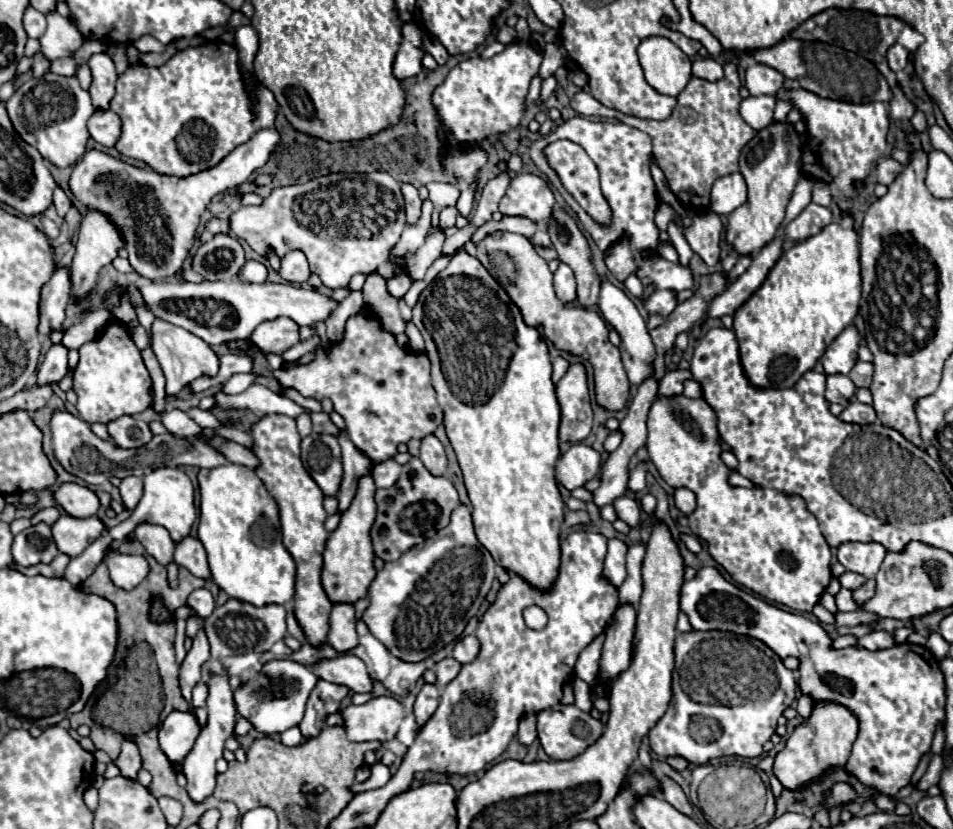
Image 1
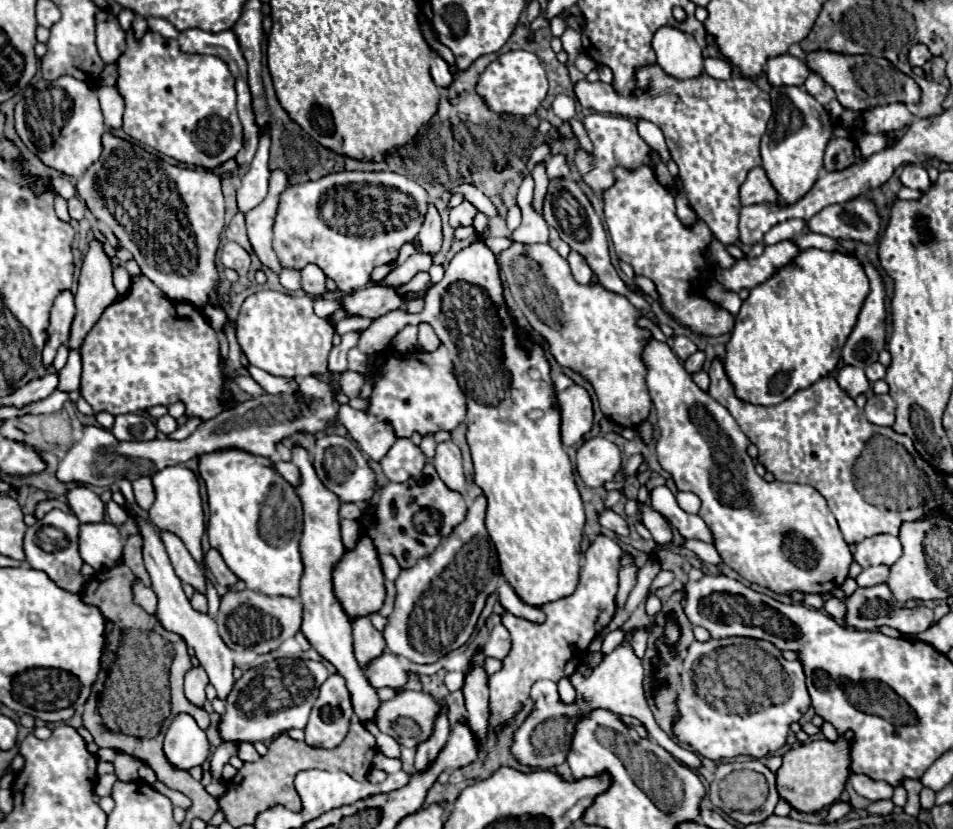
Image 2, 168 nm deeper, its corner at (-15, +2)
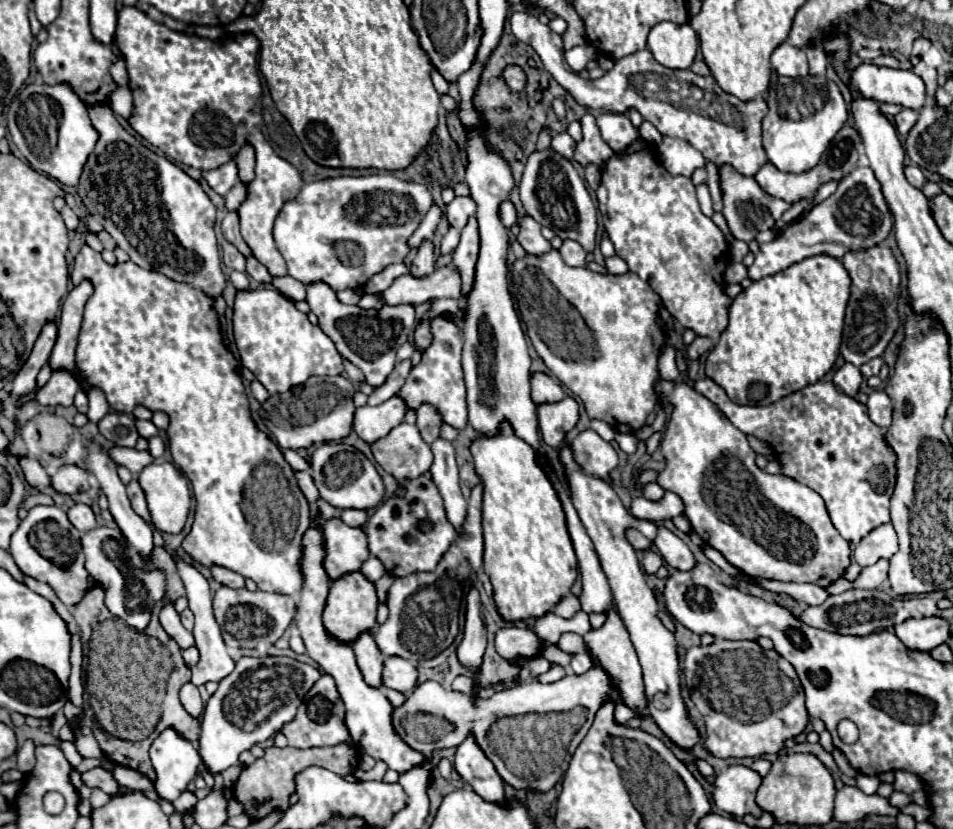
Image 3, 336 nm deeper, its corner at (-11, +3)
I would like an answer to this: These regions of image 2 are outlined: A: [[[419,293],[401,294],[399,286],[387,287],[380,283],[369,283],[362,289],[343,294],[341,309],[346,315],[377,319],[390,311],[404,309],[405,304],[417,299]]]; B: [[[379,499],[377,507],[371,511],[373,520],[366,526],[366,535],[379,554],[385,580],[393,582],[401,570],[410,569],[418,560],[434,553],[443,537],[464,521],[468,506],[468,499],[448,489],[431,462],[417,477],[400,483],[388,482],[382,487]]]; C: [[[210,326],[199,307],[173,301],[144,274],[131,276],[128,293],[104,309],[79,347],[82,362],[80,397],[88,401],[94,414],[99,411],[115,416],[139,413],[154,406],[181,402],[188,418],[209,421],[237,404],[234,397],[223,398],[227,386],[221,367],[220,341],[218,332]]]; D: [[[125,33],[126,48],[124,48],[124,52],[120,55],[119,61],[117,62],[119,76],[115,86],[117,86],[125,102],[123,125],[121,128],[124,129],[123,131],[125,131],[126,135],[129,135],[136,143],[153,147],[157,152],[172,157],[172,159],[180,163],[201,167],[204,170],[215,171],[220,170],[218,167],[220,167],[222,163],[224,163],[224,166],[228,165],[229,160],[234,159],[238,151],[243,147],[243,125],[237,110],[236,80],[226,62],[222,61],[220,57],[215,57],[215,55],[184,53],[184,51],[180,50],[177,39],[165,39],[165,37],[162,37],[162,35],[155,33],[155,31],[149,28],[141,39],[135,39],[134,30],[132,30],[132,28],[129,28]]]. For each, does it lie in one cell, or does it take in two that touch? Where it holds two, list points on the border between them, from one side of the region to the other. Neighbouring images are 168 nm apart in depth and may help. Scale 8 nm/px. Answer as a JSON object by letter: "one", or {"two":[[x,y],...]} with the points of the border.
{"A":"one","B":{"two":[[379,554],[389,553],[401,569]]},"C":"one","D":"one"}

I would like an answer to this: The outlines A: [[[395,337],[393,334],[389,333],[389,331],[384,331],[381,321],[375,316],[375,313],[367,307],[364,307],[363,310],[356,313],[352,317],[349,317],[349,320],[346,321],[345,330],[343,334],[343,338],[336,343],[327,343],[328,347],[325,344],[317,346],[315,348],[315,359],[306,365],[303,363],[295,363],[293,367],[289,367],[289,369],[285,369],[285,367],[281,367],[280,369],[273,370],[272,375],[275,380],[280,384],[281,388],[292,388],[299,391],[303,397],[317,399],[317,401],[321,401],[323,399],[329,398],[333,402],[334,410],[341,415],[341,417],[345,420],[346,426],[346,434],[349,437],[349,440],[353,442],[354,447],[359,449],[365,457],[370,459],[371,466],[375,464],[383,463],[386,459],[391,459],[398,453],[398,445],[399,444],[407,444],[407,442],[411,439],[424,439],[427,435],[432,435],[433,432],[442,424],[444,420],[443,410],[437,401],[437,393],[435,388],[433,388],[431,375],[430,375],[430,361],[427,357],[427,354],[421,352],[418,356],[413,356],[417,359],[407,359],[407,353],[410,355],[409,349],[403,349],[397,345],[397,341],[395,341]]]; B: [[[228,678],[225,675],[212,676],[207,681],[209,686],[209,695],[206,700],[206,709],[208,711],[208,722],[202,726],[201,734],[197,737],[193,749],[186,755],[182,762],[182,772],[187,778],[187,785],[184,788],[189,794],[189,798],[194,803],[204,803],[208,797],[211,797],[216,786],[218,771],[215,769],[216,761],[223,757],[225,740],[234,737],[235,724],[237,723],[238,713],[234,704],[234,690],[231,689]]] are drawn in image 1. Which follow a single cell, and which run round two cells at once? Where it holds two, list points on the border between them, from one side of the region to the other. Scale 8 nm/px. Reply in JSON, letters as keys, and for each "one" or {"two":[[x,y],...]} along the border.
{"A":"one","B":"one"}

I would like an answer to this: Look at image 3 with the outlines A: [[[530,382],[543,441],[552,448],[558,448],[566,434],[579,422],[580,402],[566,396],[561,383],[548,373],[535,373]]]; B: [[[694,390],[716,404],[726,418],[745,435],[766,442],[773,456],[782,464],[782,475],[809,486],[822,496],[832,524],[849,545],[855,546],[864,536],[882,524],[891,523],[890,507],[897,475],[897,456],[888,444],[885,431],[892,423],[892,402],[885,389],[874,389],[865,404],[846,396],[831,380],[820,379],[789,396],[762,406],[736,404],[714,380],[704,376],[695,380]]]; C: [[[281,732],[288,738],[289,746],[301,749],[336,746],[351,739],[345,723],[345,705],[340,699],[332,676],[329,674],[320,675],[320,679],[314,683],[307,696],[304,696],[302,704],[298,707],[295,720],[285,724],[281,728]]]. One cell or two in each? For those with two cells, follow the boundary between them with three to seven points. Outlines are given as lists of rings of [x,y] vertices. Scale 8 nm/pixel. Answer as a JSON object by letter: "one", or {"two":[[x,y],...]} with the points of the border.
{"A":{"two":[[565,396],[559,400],[545,401],[537,405]]},"B":{"two":[[865,405],[869,419],[884,431]]},"C":"one"}

